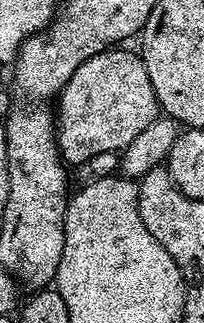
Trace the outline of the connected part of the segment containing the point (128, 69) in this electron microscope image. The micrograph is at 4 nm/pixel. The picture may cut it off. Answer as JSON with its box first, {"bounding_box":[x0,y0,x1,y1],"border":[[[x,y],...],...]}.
{"bounding_box":[54,48,158,167],"border":[[[128,48],[103,50],[90,56],[58,95],[60,107],[54,110],[56,143],[69,167],[83,167],[102,152],[122,152],[158,116],[156,93],[146,76],[146,64],[139,53],[124,49]]]}

